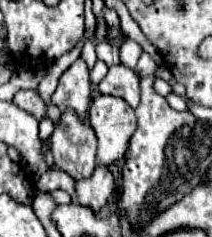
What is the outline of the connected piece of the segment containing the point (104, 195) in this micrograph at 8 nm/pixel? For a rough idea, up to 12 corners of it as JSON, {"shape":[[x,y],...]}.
{"shape":[[97,165],[77,183],[79,203],[99,211],[111,197],[115,181]]}

